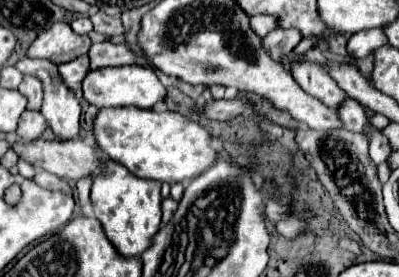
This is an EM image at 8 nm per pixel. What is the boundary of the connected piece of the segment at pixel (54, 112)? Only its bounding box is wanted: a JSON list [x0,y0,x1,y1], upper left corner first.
[17,58,81,140]

